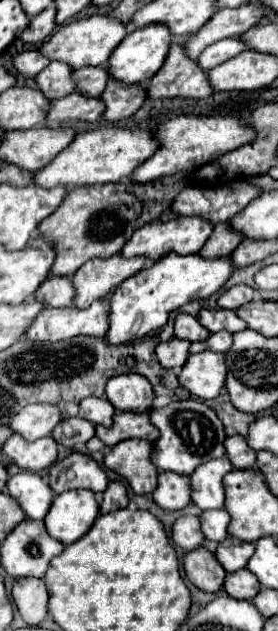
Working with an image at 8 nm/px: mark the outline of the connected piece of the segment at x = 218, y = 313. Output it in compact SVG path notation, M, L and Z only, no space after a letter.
M201 309L199 311L199 323L215 333L215 331L229 331L229 333L235 333L235 331L243 331L247 325L243 323L243 319L239 319L235 315L235 311L231 309Z

